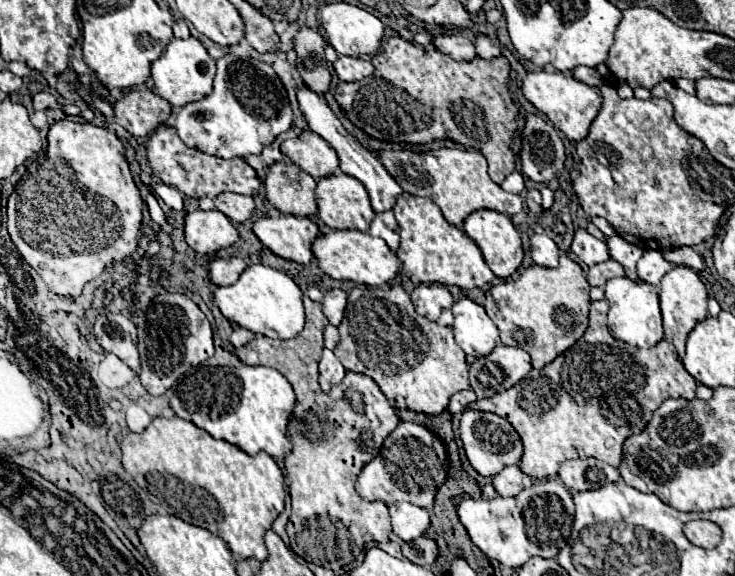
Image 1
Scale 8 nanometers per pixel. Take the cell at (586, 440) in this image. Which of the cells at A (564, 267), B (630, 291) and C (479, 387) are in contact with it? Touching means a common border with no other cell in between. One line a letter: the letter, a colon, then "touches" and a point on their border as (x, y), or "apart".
A: touches (573, 344)
B: touches (620, 339)
C: touches (505, 390)

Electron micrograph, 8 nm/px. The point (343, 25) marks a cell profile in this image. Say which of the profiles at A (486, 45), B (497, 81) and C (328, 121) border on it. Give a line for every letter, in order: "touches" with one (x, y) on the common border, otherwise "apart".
A: apart
B: touches (376, 51)
C: apart

